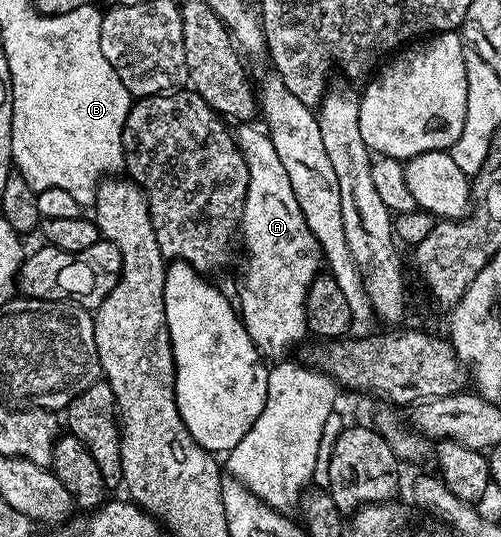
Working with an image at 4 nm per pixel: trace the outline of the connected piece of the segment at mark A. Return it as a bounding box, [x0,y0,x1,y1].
[234,125,322,357]

